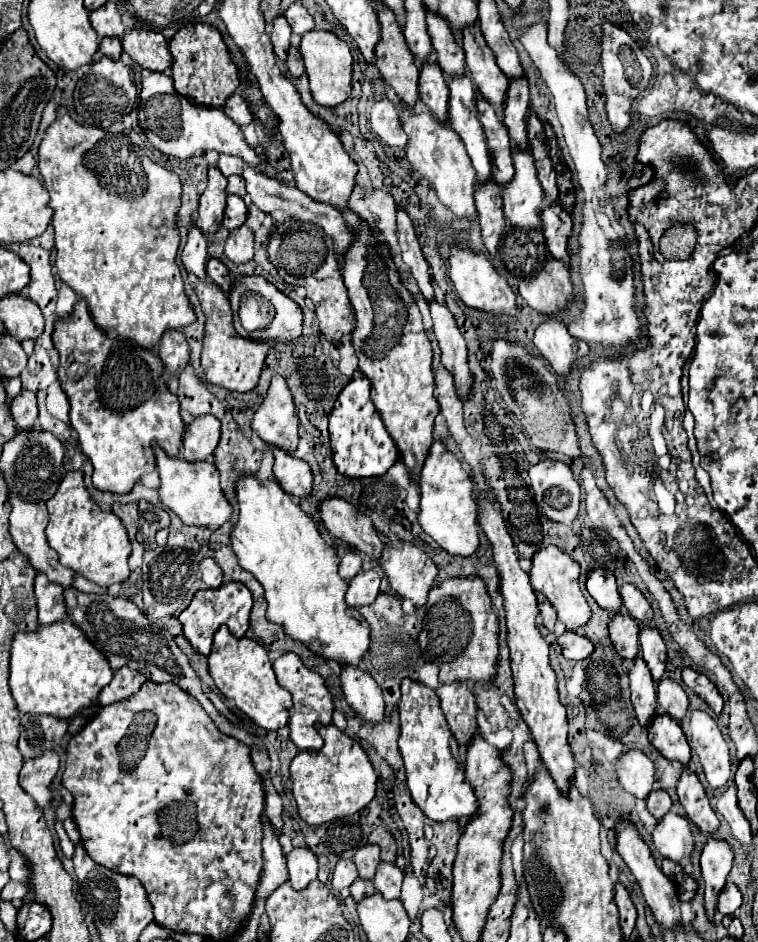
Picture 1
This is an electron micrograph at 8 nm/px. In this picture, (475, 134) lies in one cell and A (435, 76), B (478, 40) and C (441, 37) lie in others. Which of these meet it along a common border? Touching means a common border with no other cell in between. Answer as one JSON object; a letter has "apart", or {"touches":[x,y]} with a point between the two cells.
{"A":{"touches":[447,99]},"B":{"touches":[472,80]},"C":{"touches":[457,77]}}

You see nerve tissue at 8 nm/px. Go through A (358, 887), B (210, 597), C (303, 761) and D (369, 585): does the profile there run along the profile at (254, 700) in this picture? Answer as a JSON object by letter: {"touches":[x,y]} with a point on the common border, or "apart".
{"A":"apart","B":{"touches":[229,631]},"C":"apart","D":"apart"}

